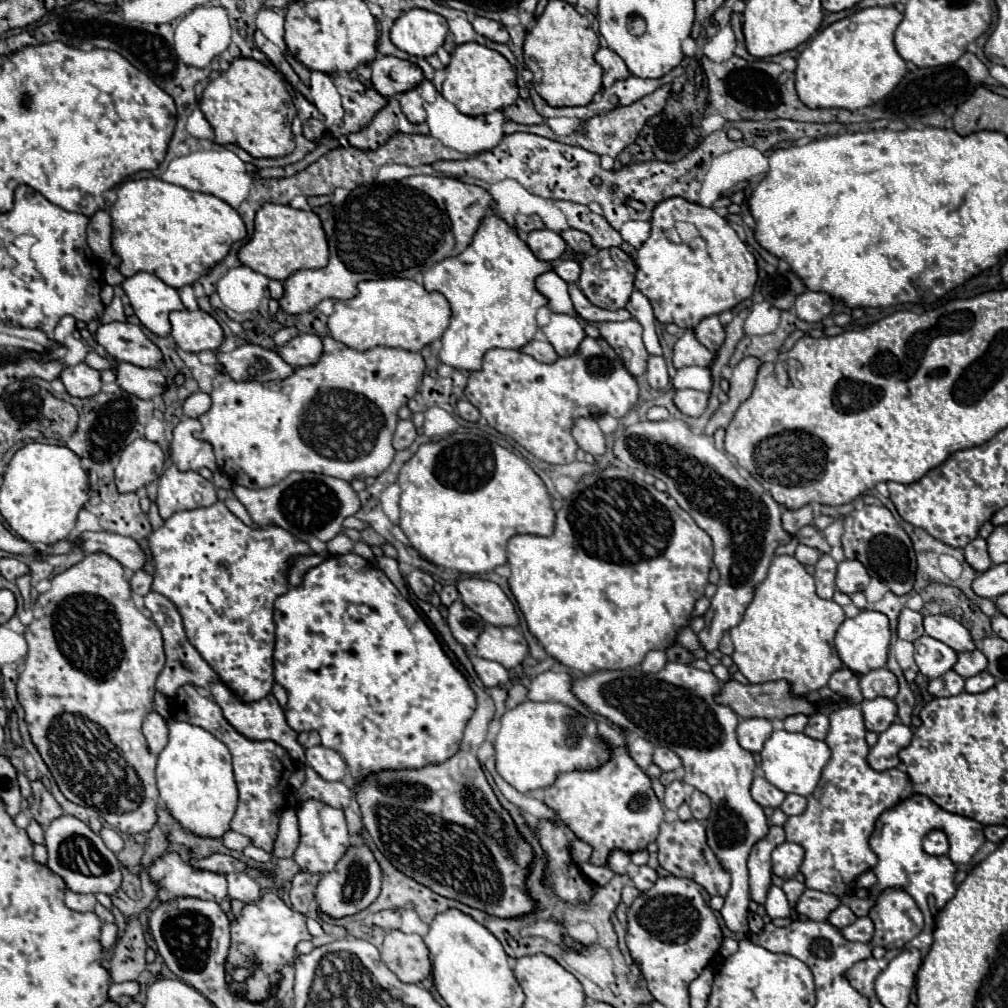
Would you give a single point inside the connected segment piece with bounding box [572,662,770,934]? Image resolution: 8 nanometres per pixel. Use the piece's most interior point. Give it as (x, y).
(675, 707)

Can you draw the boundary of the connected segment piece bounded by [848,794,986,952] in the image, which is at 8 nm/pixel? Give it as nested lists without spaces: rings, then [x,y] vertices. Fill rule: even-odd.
[[[914,794],[902,802],[898,802],[894,806],[894,810],[886,810],[878,822],[876,822],[876,830],[870,838],[870,846],[878,856],[878,864],[874,866],[874,874],[878,876],[878,884],[872,886],[872,896],[868,900],[860,900],[860,898],[850,898],[848,906],[856,916],[868,916],[868,912],[872,910],[872,906],[876,904],[874,896],[880,896],[884,890],[888,888],[900,888],[904,892],[908,892],[916,906],[920,908],[920,912],[924,914],[924,930],[910,940],[908,946],[914,946],[922,952],[926,952],[932,944],[932,932],[934,932],[934,916],[930,912],[928,906],[928,898],[934,898],[936,908],[944,908],[948,900],[954,898],[956,886],[954,882],[940,882],[940,858],[932,858],[930,854],[924,852],[922,848],[922,838],[930,832],[930,830],[944,830],[950,842],[950,850],[952,852],[966,852],[968,856],[974,856],[978,852],[978,848],[986,842],[984,838],[984,826],[968,816],[960,816],[960,814],[950,814],[946,810],[942,810],[938,804],[934,804],[928,796],[920,796]]]

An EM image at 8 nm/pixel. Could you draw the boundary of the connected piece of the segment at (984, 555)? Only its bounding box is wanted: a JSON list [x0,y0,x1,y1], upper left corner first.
[964,538,992,572]

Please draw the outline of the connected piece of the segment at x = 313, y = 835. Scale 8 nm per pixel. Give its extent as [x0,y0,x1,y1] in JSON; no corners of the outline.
[294,800,350,874]

